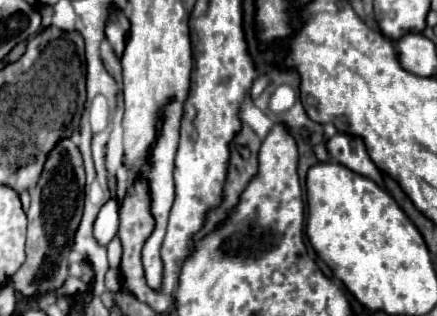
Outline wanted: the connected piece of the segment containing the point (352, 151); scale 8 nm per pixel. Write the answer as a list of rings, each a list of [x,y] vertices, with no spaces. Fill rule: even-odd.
[[[339,132],[327,140],[327,150],[339,164],[343,164],[343,166],[351,168],[353,172],[367,176],[367,178],[375,180],[379,186],[383,186],[383,178],[379,174],[379,168],[369,158],[367,148],[359,136]]]

